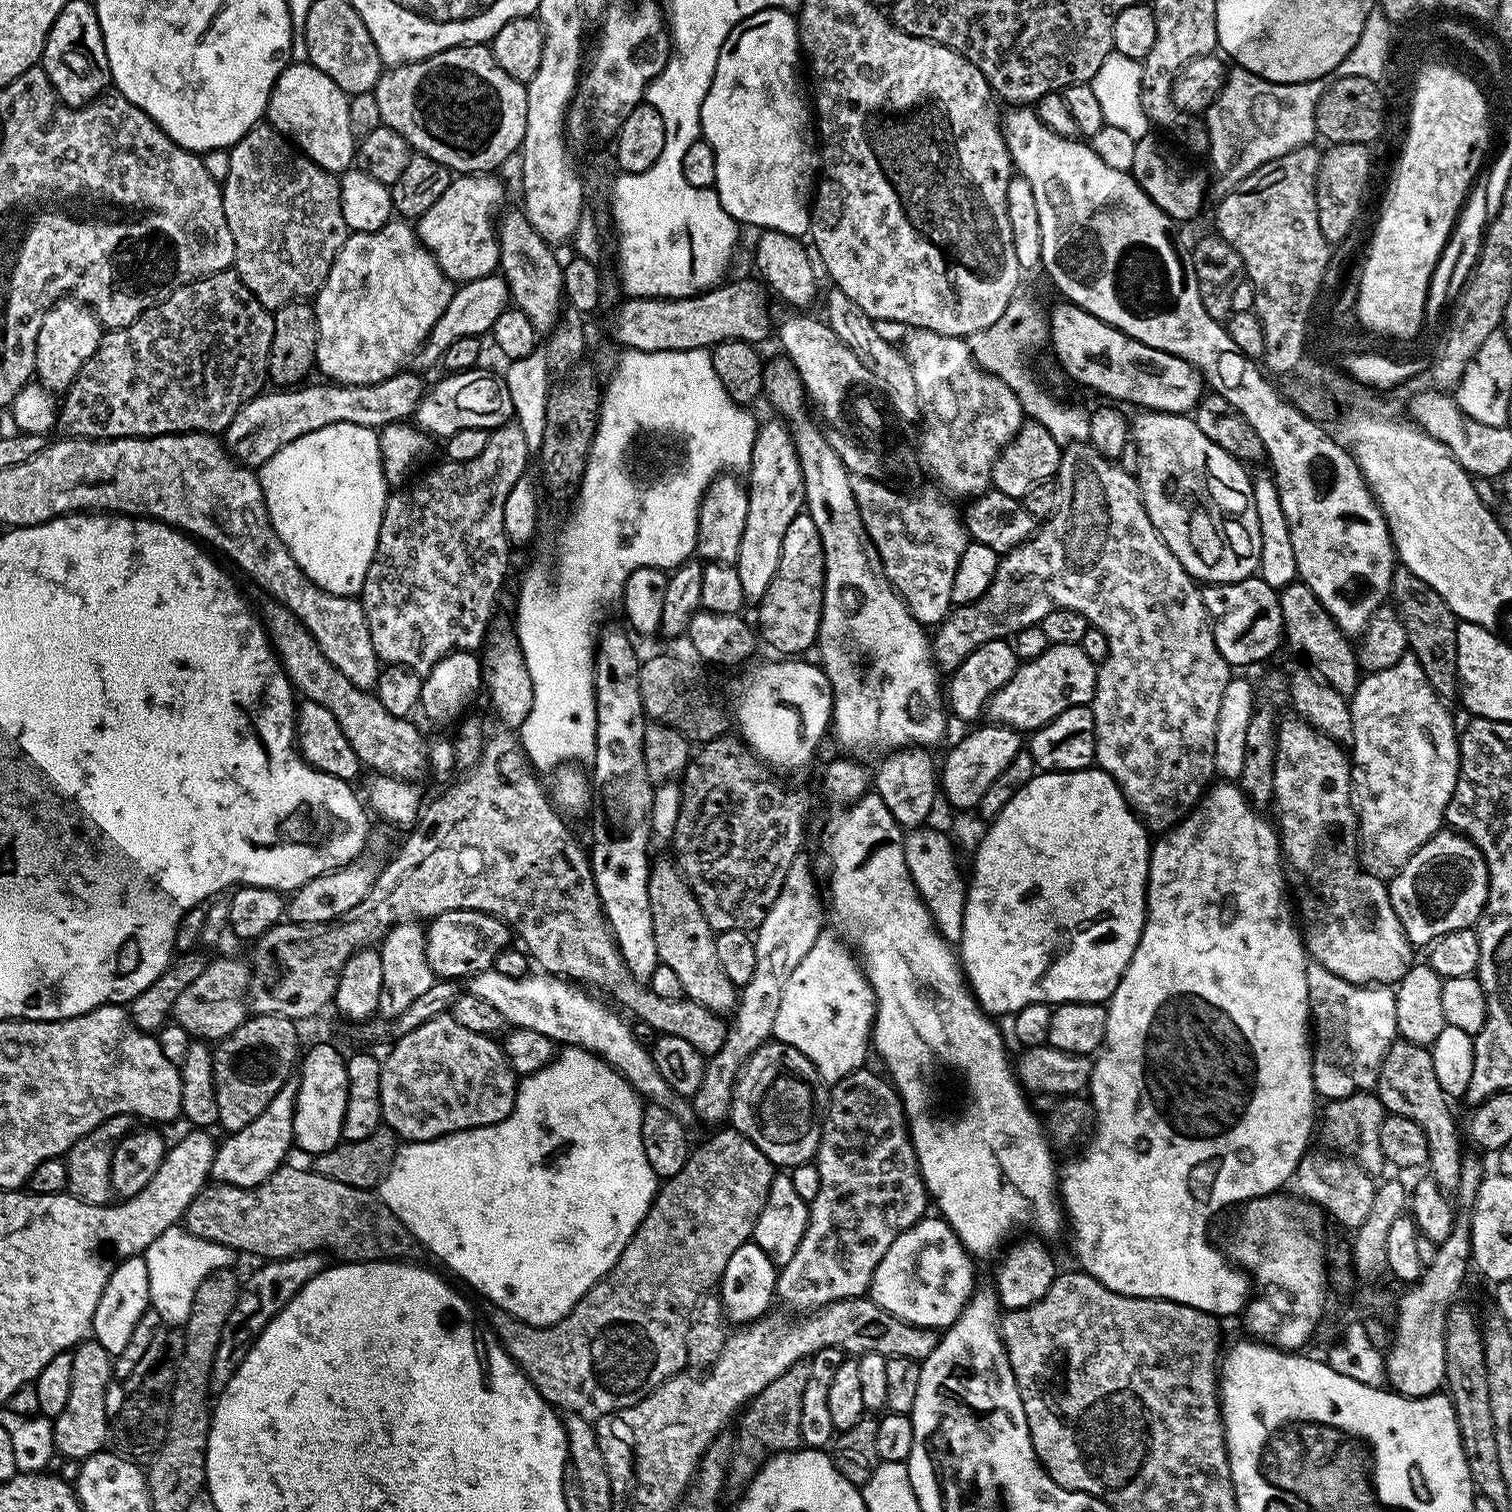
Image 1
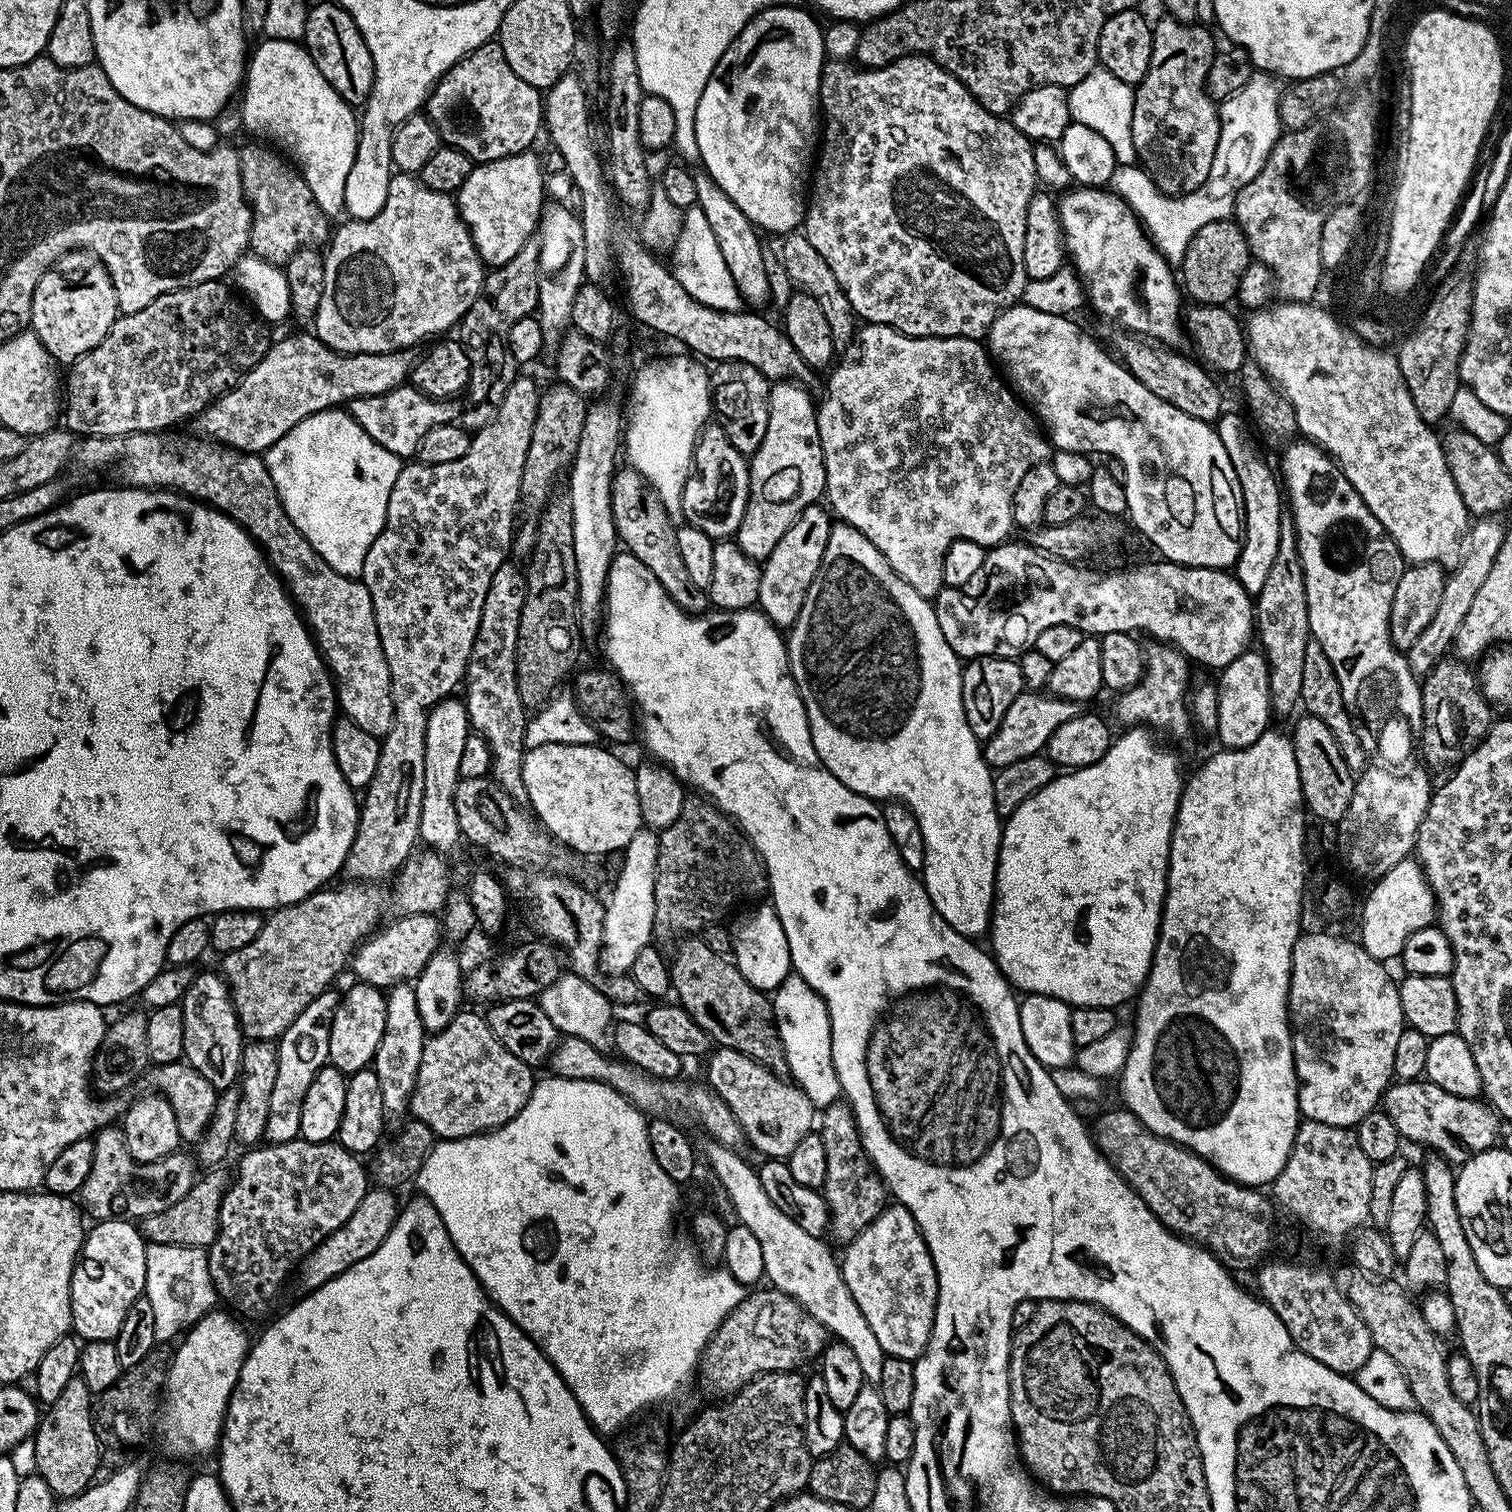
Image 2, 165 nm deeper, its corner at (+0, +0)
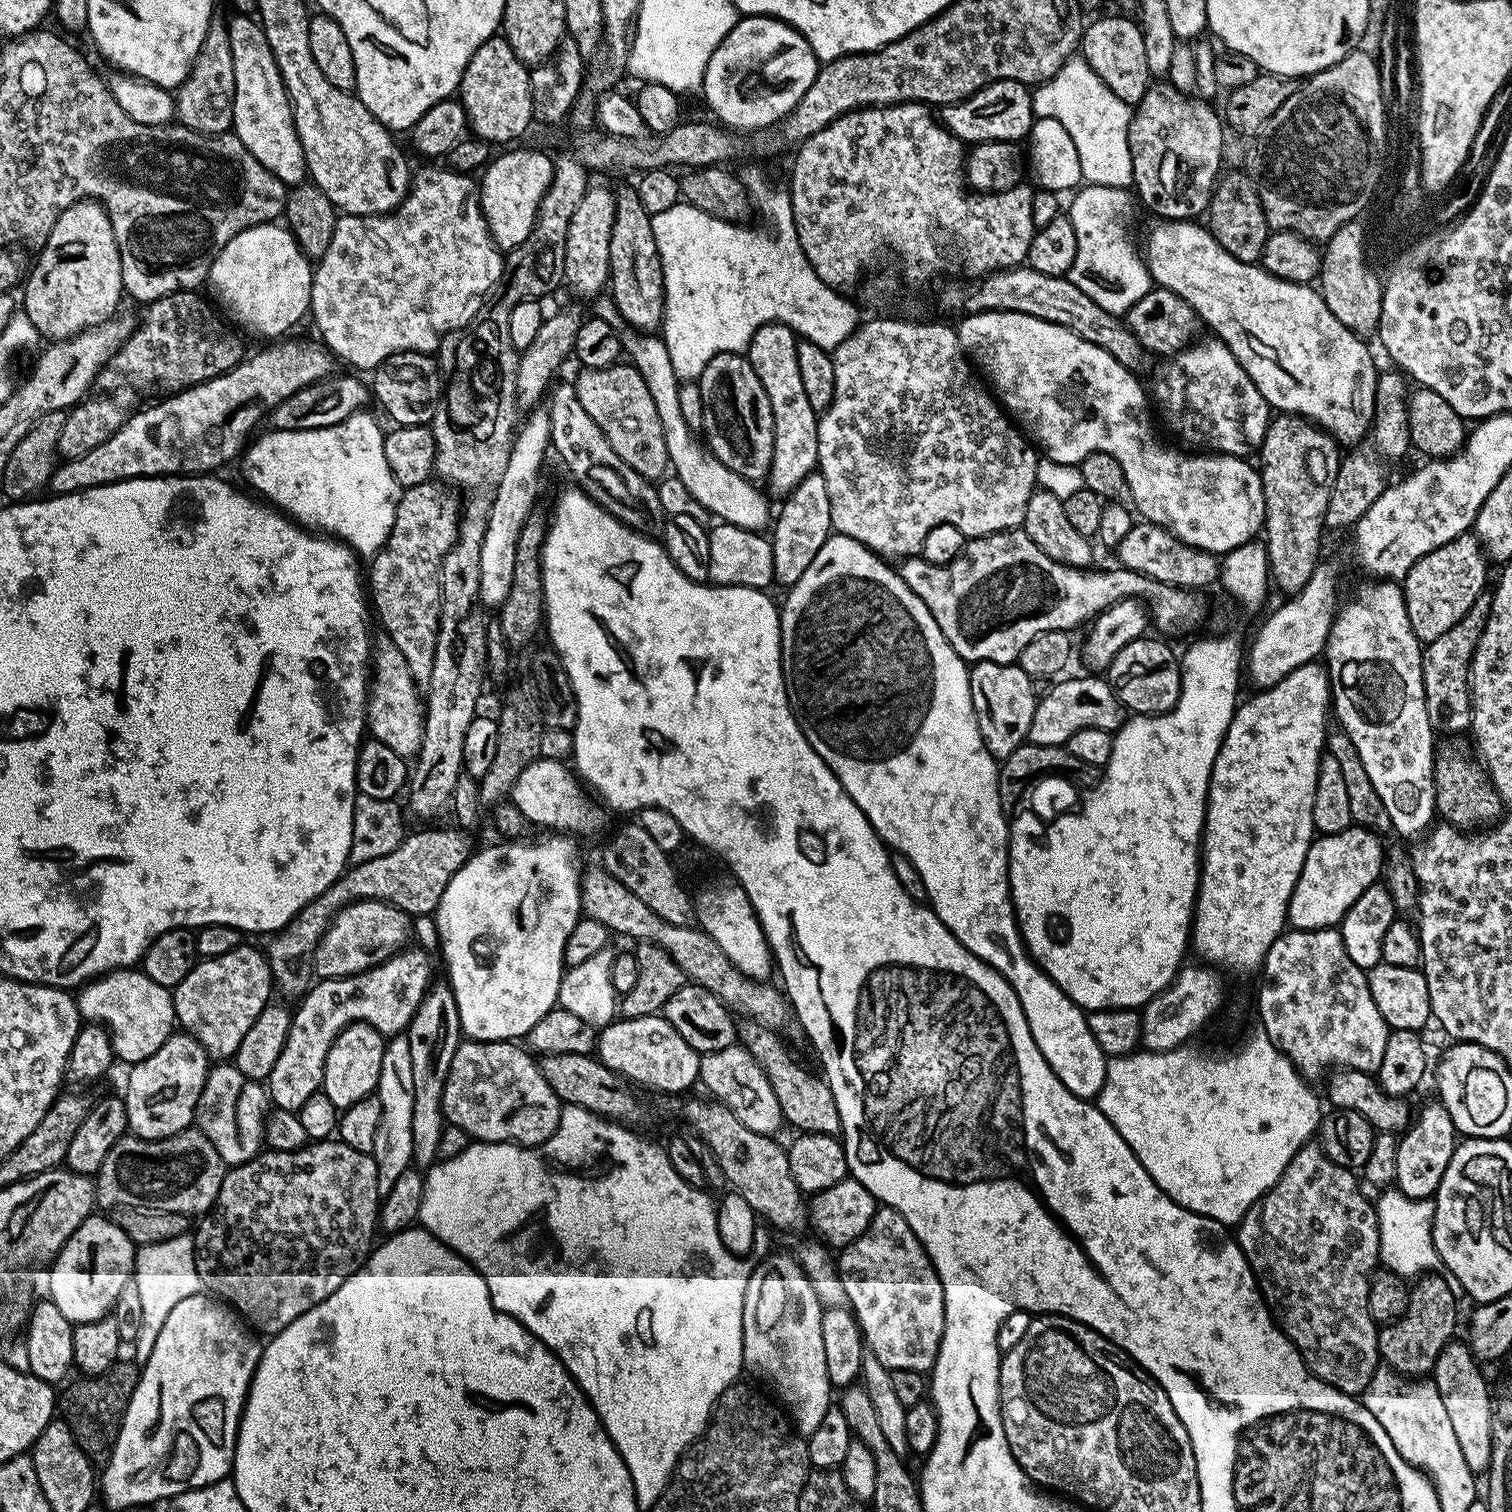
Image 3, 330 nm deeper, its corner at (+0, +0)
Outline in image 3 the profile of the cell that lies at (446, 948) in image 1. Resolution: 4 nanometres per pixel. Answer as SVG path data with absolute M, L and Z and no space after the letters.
M356 900L337 912L328 922L315 952L312 971L320 980L337 980L370 970L409 947L413 935L413 917L396 904L384 900Z

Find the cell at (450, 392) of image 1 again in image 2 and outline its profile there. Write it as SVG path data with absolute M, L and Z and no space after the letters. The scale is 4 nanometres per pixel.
M405 382L386 394L352 400L347 404L346 411L354 418L354 422L358 422L358 426L362 426L362 430L366 430L366 434L370 434L370 438L374 438L378 446L390 450L390 454L395 456L412 458L417 455L420 439L429 430L434 430L434 426L451 424L461 415L462 408L456 403L452 398L436 400L413 388L411 383Z

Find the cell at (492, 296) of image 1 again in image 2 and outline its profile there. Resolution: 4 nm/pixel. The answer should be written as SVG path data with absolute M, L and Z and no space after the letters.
M311 331L284 336L277 344L269 343L265 356L230 391L195 417L194 424L200 427L201 437L240 452L263 454L282 434L314 414L400 387L412 375L416 351L411 347L374 354L336 352Z

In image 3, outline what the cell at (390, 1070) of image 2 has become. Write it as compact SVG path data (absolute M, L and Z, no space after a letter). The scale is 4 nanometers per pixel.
M407 1035L393 1036L384 1045L382 1054L382 1074L378 1078L376 1097L382 1102L382 1122L378 1122L378 1134L370 1155L378 1166L378 1190L382 1194L402 1178L402 1174L412 1164L414 1081L413 1063L410 1060L410 1042Z

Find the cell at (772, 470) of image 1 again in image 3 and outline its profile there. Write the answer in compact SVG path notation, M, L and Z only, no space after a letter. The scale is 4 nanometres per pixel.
M764 324L753 334L746 355L770 398L774 414L774 458L766 477L767 491L772 496L783 498L818 468L818 414L806 399L806 390L802 390L802 378L798 371L798 337L784 324Z

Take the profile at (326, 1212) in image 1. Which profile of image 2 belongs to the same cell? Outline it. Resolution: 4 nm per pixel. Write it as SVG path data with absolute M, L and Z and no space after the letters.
M208 1170L197 1179L196 1184L186 1194L186 1198L174 1202L166 1210L158 1210L158 1214L150 1214L139 1221L140 1235L148 1244L169 1244L170 1246L182 1246L183 1248L202 1248L207 1250L214 1242L214 1238L220 1229L220 1207L224 1191L230 1183L229 1173L224 1170Z

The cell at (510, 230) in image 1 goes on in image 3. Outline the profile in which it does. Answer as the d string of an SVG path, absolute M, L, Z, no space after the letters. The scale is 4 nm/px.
M617 362L609 368L584 368L574 377L574 383L578 402L582 402L586 414L590 414L594 422L598 422L614 454L618 454L618 458L622 458L622 462L626 462L630 470L638 470L642 478L659 481L659 476L670 468L666 440L657 407L636 367L628 362Z

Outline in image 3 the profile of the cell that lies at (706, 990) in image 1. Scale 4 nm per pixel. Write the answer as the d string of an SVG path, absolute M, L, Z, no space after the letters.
M745 1019L738 1028L739 1043L762 1066L766 1078L770 1078L770 1086L774 1086L774 1094L778 1098L778 1106L782 1106L784 1123L790 1129L796 1128L797 1133L826 1134L836 1136L840 1132L840 1115L838 1102L834 1102L834 1094L830 1090L823 1075L807 1072L799 1068L783 1042L781 1033L774 1028Z

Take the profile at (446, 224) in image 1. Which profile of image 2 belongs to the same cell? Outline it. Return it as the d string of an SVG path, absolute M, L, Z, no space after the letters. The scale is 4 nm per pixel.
M529 150L477 163L458 193L460 216L472 235L480 261L489 269L510 262L537 231L546 197L540 160L534 153Z

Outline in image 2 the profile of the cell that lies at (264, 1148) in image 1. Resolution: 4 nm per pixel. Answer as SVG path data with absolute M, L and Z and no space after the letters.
M329 990L318 994L290 1022L287 1030L280 1035L276 1044L278 1054L278 1078L274 1078L274 1090L270 1090L270 1114L266 1118L264 1130L265 1141L273 1144L290 1142L300 1136L302 1126L302 1102L306 1098L306 1090L310 1090L310 1082L318 1074L318 1070L328 1064L328 1043L330 1042L330 1026L336 1013L338 996L335 991Z

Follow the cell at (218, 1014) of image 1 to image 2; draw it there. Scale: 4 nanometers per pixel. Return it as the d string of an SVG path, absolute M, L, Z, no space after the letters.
M343 882L344 884L340 884L337 888L332 888L333 886L325 886L315 892L311 892L309 896L306 898L302 898L298 902L294 902L293 904L287 904L284 908L277 908L275 911L271 913L265 919L264 925L262 926L262 930L258 930L258 938L254 938L254 942L250 942L250 946L242 946L242 950L234 950L233 952L225 952L223 953L222 960L224 960L224 968L222 967L222 975L224 977L225 982L228 983L228 994L232 997L232 1005L234 1006L234 1010L236 1011L236 1017L238 1018L238 1022L240 1023L240 1031L245 1039L245 1041L251 1042L253 1040L266 1040L269 1042L279 1041L280 1035L284 1033L287 1028L290 1026L290 1022L294 1022L294 1018L298 1018L298 1014L302 1014L302 1010L306 1010L306 1006L310 1006L310 1002L314 998L318 998L318 994L322 994L323 992L329 991L333 987L332 979L335 978L336 975L339 974L340 971L345 971L346 965L349 963L350 957L354 951L354 949L363 941L365 938L372 935L372 933L377 929L378 923L376 922L380 918L380 914L383 912L384 908L386 910L386 892L380 889L381 885L376 882Z

